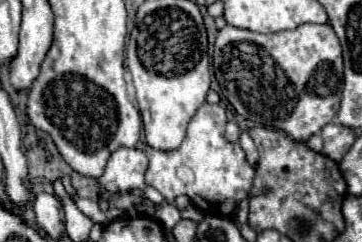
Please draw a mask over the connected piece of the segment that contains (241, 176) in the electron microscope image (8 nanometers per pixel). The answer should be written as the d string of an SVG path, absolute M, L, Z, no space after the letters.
M202 103L188 123L186 137L178 149L156 151L147 146L146 185L158 189L168 203L178 195L186 195L194 207L206 215L232 217L238 203L250 195L254 181L254 167L248 165L244 151L238 143L224 139L226 111L220 105Z

